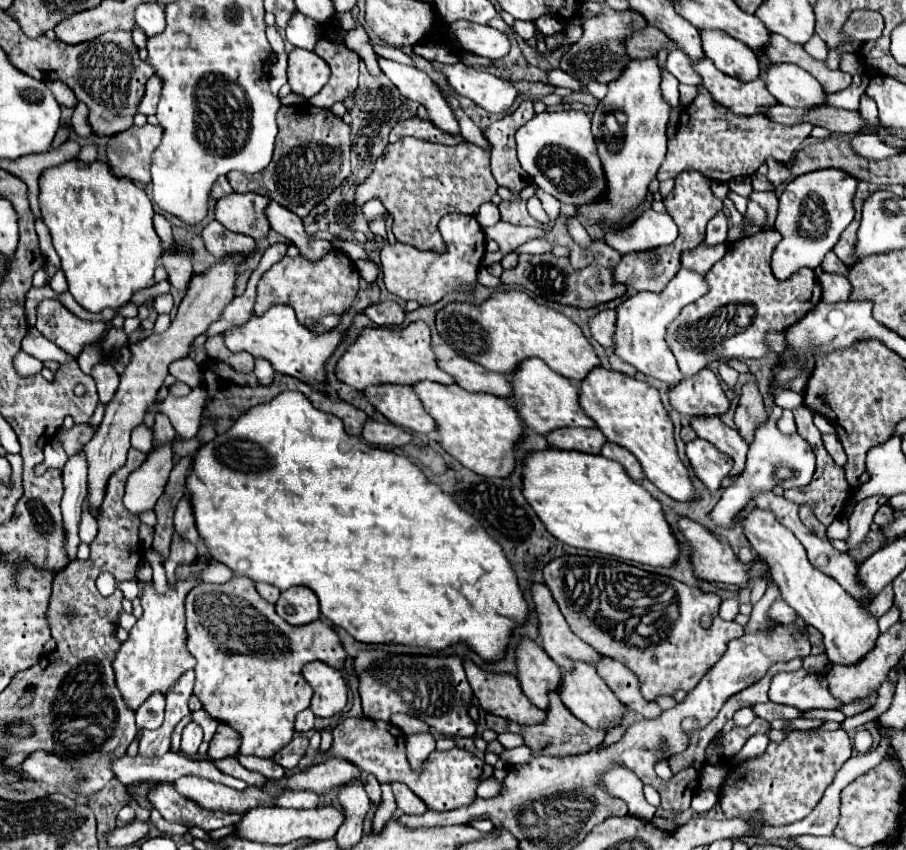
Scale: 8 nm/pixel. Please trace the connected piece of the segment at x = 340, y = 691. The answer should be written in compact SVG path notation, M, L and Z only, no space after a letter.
M310 662L302 668L302 676L314 688L310 710L318 718L332 718L348 704L348 688L342 674L324 662Z

